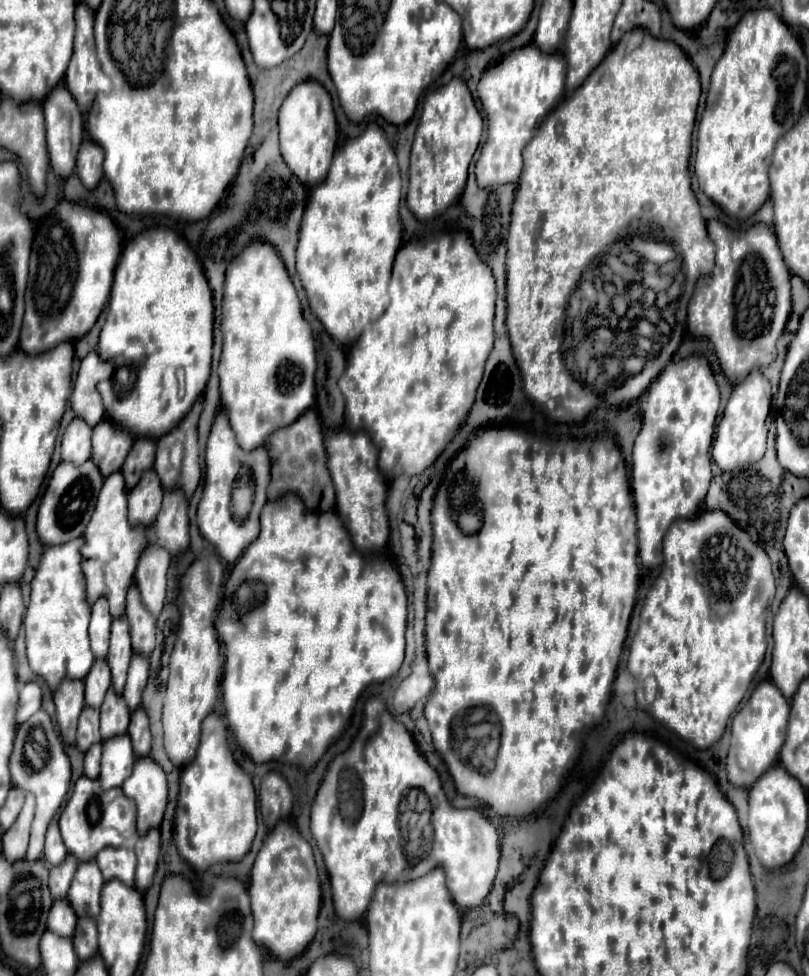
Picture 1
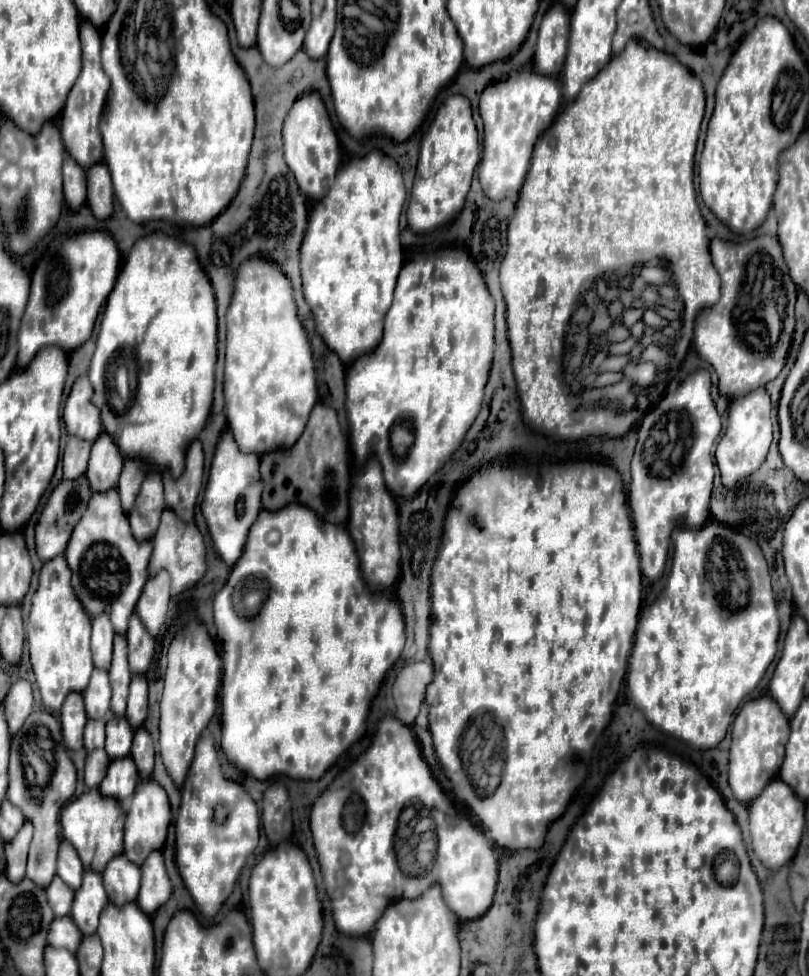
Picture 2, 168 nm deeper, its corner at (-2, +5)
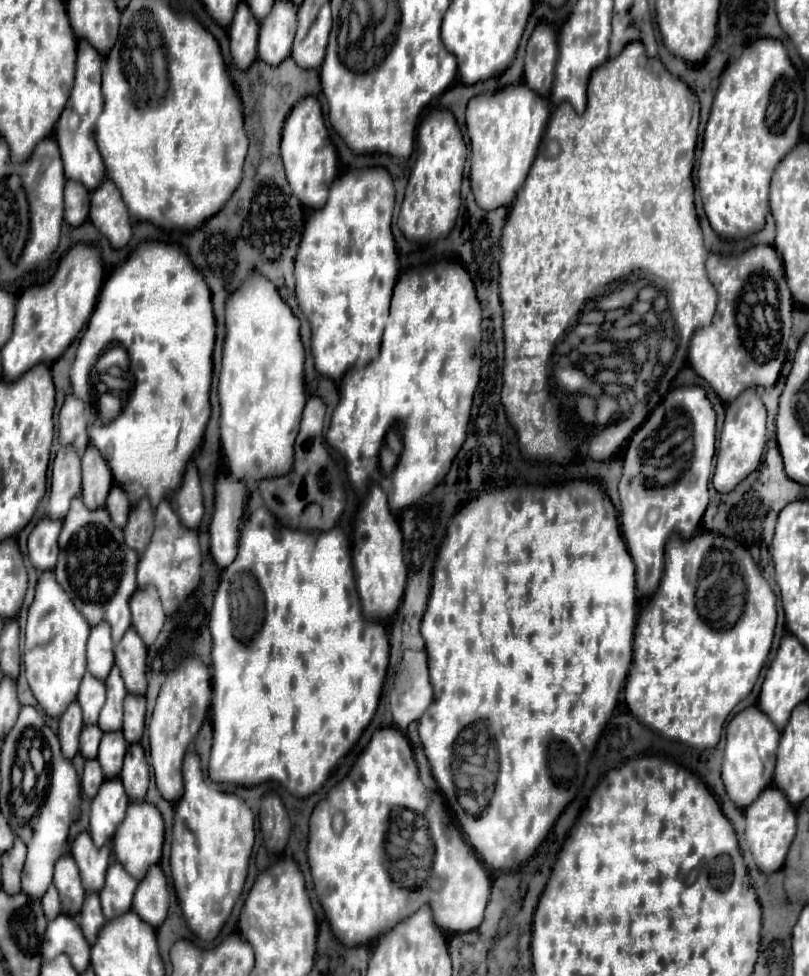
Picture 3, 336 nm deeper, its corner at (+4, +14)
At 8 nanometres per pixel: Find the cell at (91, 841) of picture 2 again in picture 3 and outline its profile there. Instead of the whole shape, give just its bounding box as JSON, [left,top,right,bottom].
[72,832,110,894]

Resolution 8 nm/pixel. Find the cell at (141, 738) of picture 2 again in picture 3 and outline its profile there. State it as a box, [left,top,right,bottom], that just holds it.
[120,744,150,802]

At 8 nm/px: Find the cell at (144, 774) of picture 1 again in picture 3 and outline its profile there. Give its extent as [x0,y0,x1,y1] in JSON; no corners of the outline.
[114,802,164,880]

